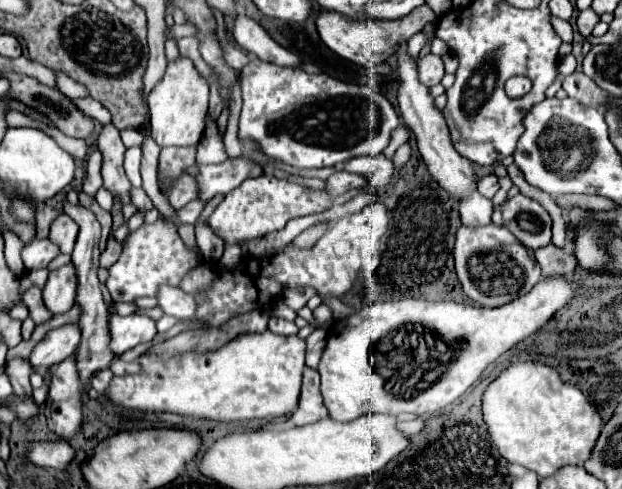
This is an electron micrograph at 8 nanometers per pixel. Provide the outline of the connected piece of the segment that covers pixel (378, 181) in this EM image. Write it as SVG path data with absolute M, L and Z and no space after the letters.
M383 154L377 156L357 156L345 162L345 170L353 174L361 174L369 180L373 188L383 188L389 184L393 176L393 162L387 160Z

